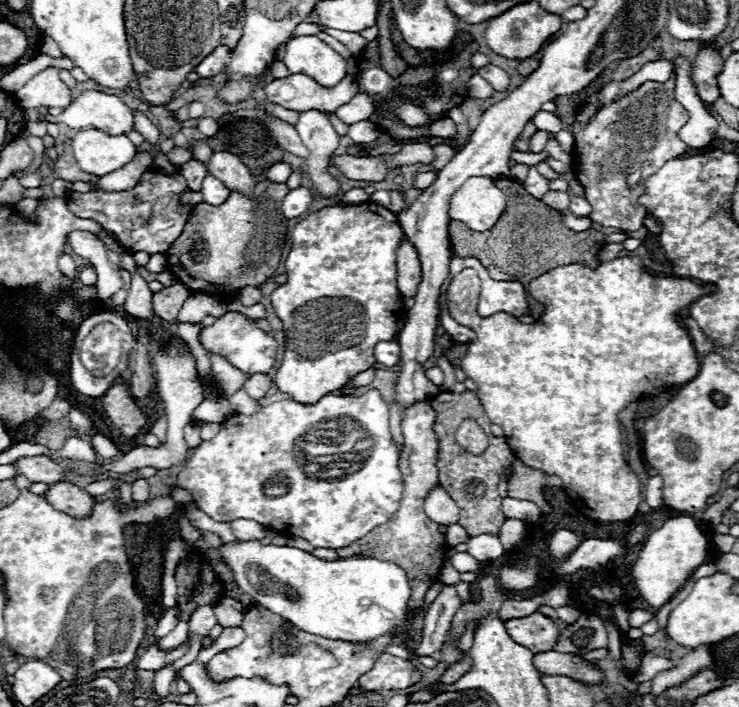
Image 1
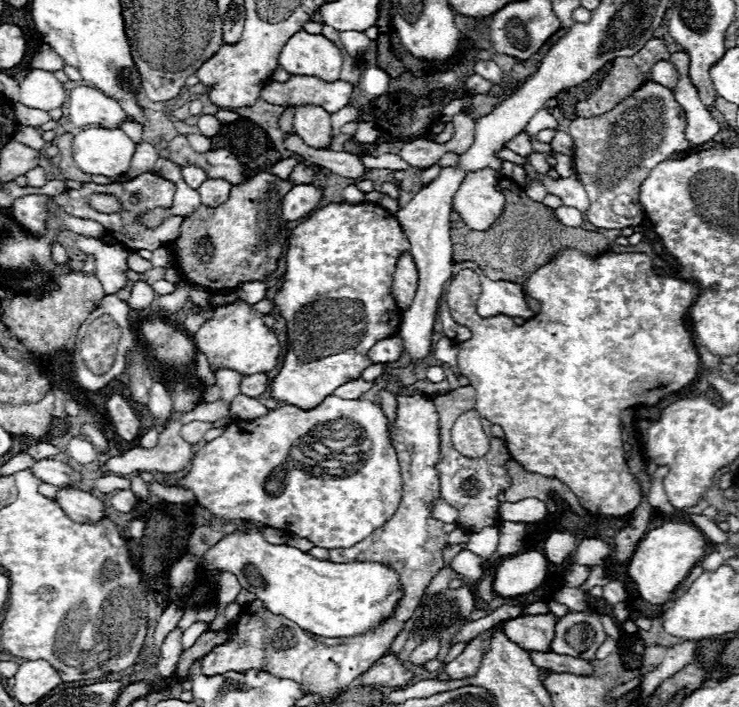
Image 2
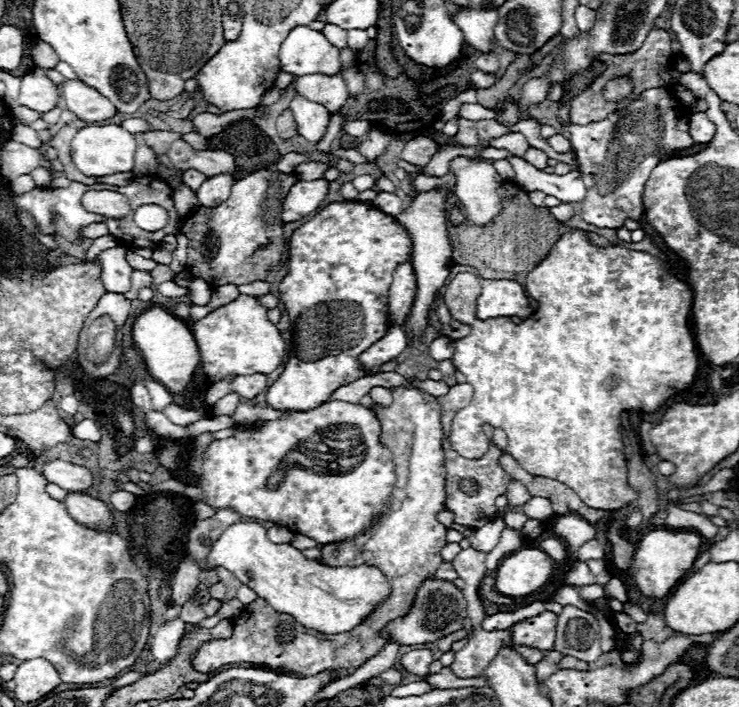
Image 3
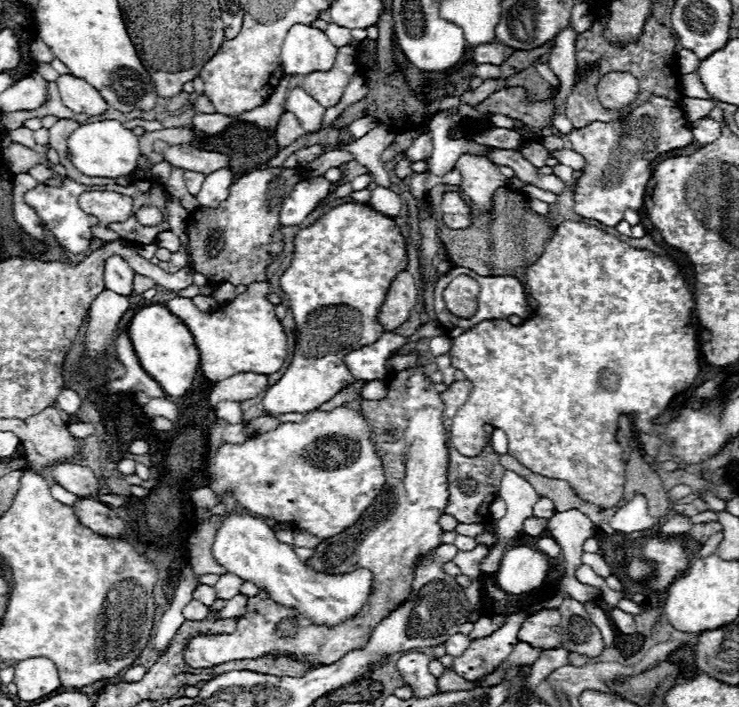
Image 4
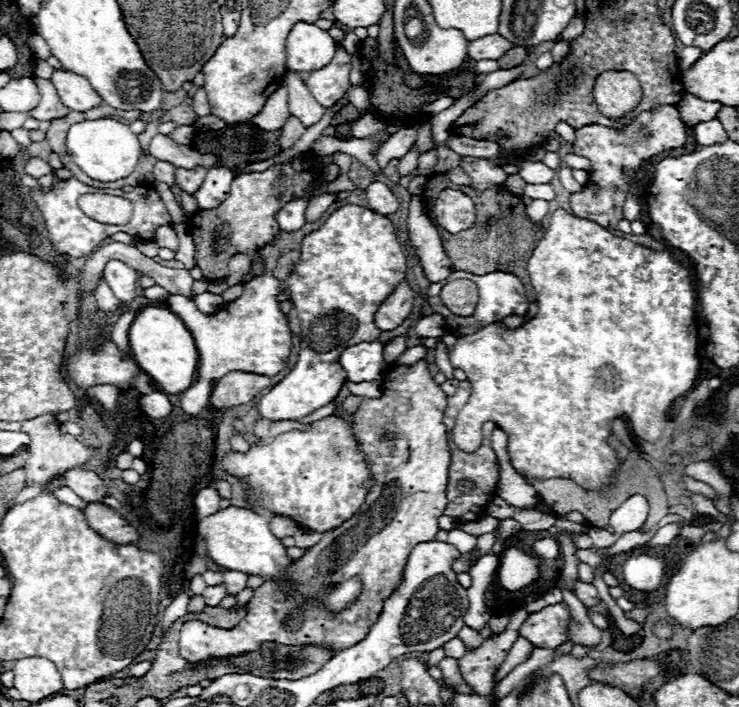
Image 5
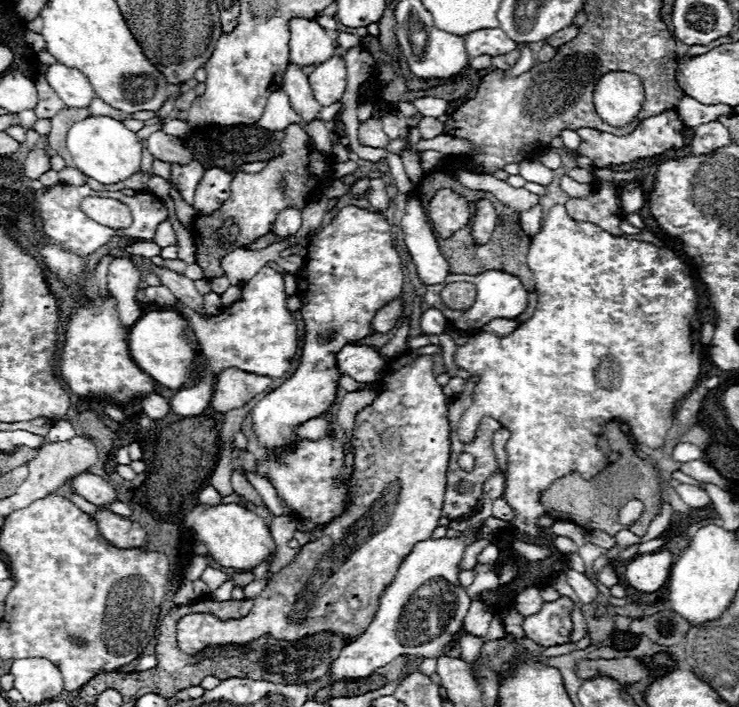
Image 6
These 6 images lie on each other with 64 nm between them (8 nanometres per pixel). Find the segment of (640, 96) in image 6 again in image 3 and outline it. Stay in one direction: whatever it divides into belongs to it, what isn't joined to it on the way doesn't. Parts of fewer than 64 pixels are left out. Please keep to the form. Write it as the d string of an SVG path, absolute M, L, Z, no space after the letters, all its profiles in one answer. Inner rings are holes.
M624 76L624 78L618 78L618 80L606 82L606 86L602 90L602 96L608 102L618 102L618 100L628 98L632 94L632 90L634 90L634 82Z

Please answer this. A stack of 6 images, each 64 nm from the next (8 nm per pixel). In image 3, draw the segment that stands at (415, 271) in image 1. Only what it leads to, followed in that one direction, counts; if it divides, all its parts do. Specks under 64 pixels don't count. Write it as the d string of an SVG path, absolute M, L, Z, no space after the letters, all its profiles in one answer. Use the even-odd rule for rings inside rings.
M400 264L394 272L394 280L388 292L388 320L400 326L412 310L416 296L416 274L412 264Z

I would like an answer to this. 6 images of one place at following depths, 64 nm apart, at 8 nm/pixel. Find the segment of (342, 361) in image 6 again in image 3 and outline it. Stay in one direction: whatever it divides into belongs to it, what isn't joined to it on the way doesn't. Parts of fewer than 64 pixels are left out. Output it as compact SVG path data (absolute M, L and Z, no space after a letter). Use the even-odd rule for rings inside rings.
M390 326L388 332L376 344L372 344L368 350L364 350L358 356L358 362L368 372L366 376L376 376L376 374L380 374L380 366L384 362L394 360L406 346L408 346L408 338L404 336L402 328Z

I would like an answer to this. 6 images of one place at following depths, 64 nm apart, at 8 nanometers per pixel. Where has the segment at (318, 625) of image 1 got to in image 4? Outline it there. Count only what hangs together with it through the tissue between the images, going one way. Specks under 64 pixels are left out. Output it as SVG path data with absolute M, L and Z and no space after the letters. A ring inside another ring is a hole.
M232 512L228 518L222 520L222 524L218 526L216 530L216 536L214 536L214 544L212 544L212 556L214 560L224 566L228 572L234 572L236 576L240 576L242 580L250 580L254 582L260 590L266 588L272 598L278 602L278 604L284 604L284 606L292 606L296 608L302 616L310 618L312 622L316 624L338 624L338 622L344 622L346 618L352 618L360 608L362 604L366 602L368 594L370 594L370 588L372 588L372 574L368 570L354 570L352 574L340 574L340 576L334 576L334 574L324 574L324 572L314 572L312 568L308 568L292 550L292 546L288 544L282 544L276 540L276 534L268 528L268 524L262 520L262 518L254 518L250 514L240 514L240 512Z

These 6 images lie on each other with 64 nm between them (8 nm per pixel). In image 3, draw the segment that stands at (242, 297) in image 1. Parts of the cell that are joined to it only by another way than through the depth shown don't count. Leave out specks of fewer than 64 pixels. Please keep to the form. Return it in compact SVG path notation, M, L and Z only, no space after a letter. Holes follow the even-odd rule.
M256 281L252 282L252 284L244 284L244 286L240 286L238 290L240 290L240 294L264 296L264 294L268 294L268 292L270 292L270 288L272 288L272 284L270 284L270 282Z

